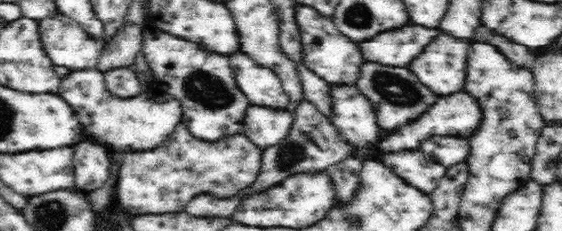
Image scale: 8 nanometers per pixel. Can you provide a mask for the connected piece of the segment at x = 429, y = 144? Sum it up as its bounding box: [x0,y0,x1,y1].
[418,136,471,166]

